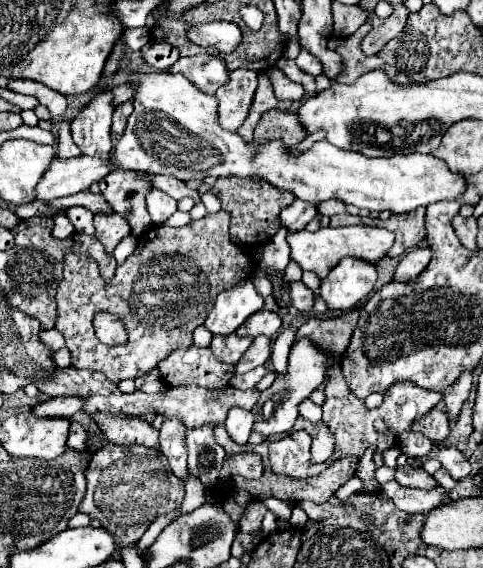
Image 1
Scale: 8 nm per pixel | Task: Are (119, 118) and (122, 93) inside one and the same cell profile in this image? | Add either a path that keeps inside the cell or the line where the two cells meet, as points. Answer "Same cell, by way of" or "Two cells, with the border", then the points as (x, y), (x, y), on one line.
Two cells, with the border (116, 106), (121, 105), (121, 103), (126, 103), (127, 101), (134, 100)

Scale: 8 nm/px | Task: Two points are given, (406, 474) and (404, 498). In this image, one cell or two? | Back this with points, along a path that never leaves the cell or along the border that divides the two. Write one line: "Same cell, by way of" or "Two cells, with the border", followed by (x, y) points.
Two cells, with the border (396, 480), (396, 482), (398, 484), (401, 484), (403, 487), (414, 488), (414, 490), (430, 491), (436, 490), (437, 487), (440, 487)

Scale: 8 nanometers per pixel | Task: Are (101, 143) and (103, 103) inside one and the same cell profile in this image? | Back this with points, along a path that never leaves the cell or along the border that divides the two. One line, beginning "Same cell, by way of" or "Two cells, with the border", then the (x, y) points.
Same cell, by way of (101, 123)

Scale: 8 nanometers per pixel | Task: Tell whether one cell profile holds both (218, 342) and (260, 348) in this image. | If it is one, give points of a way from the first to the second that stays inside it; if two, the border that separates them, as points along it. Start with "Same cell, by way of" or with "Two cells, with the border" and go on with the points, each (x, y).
Two cells, with the border (235, 366), (241, 360), (241, 357), (243, 357), (245, 351), (249, 349), (251, 343), (253, 343), (253, 338)

